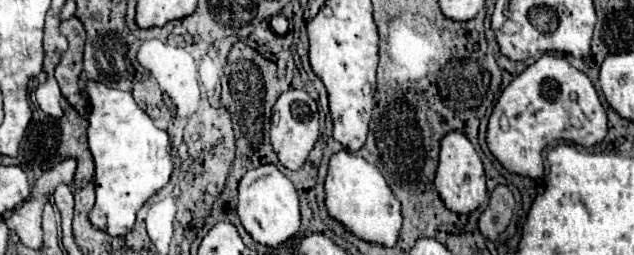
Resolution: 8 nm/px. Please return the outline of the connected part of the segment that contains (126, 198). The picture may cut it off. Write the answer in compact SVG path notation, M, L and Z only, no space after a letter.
M88 82L90 98L88 144L96 162L96 204L90 222L110 236L124 236L136 222L136 212L144 202L168 184L174 170L172 144L166 130L154 126L152 118L134 102L130 92L106 88L100 82Z

